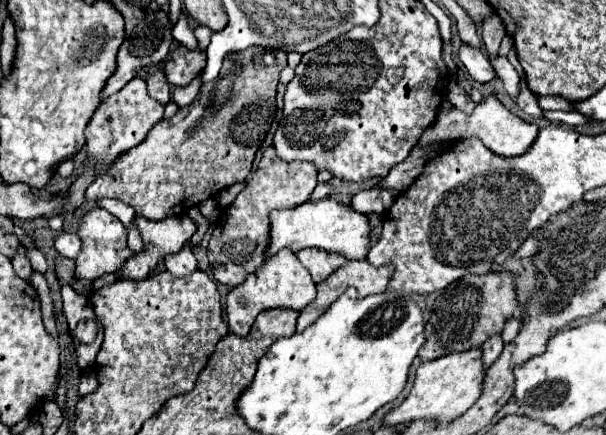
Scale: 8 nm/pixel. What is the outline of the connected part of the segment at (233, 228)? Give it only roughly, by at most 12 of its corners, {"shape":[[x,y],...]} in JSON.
{"shape":[[270,145],[208,241],[214,279],[236,287],[266,261],[270,211],[308,201],[314,163]]}

